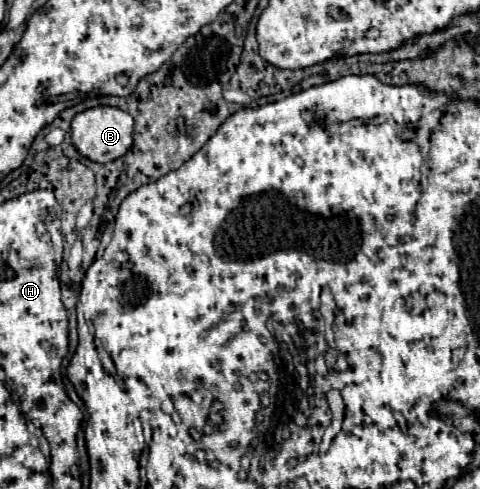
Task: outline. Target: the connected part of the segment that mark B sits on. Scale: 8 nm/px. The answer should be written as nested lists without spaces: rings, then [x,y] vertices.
[[[94,107],[84,113],[78,113],[72,119],[72,143],[80,155],[96,163],[110,163],[122,157],[134,143],[134,119],[116,107]]]

